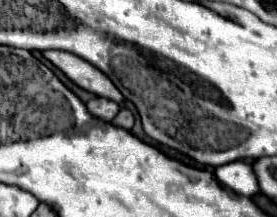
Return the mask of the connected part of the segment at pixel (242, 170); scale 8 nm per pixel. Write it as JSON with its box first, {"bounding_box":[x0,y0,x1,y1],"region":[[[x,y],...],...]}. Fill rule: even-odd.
{"bounding_box":[214,160,260,198],"region":[[[238,160],[234,164],[224,164],[224,166],[216,168],[214,174],[220,180],[220,184],[224,184],[226,188],[238,192],[240,196],[252,198],[260,192],[258,180],[256,180],[256,174],[254,174],[250,162]]]}

